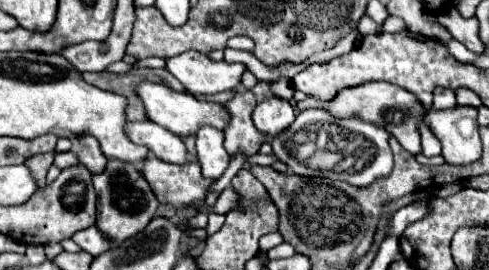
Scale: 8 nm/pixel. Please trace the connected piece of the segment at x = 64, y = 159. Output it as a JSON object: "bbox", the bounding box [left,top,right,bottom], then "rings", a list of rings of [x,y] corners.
{"bbox":[55,152,79,168],"rings":[[[61,152],[61,154],[55,154],[55,166],[59,168],[67,168],[67,166],[77,166],[79,160],[75,154],[71,152]]]}

